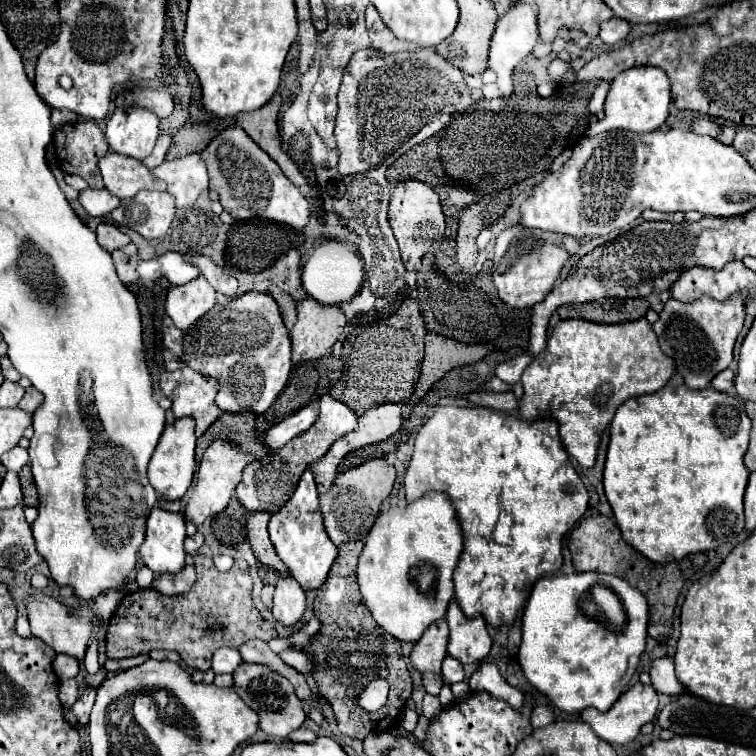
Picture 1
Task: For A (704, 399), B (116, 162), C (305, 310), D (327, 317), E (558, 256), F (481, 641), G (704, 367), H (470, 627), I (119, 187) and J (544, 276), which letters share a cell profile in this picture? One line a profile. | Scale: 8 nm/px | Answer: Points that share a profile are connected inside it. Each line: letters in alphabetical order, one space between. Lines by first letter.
A
B I
C D
E J
F H
G

